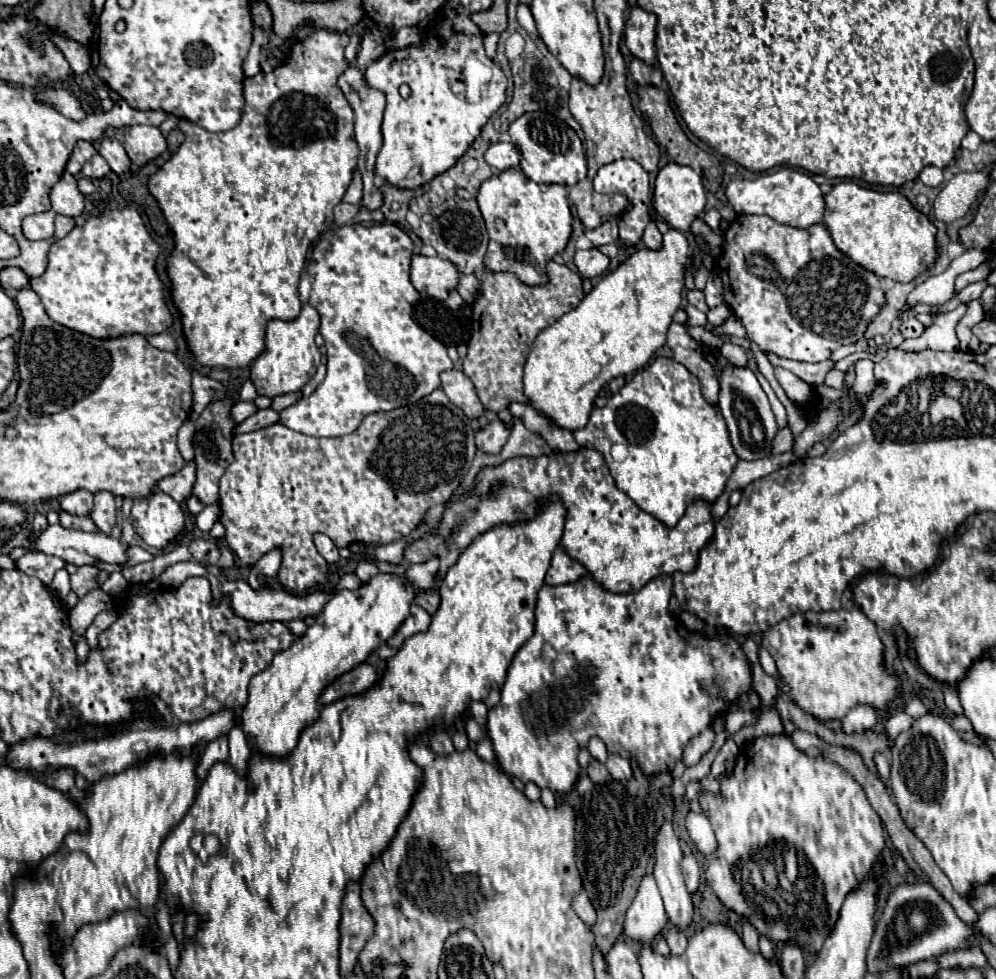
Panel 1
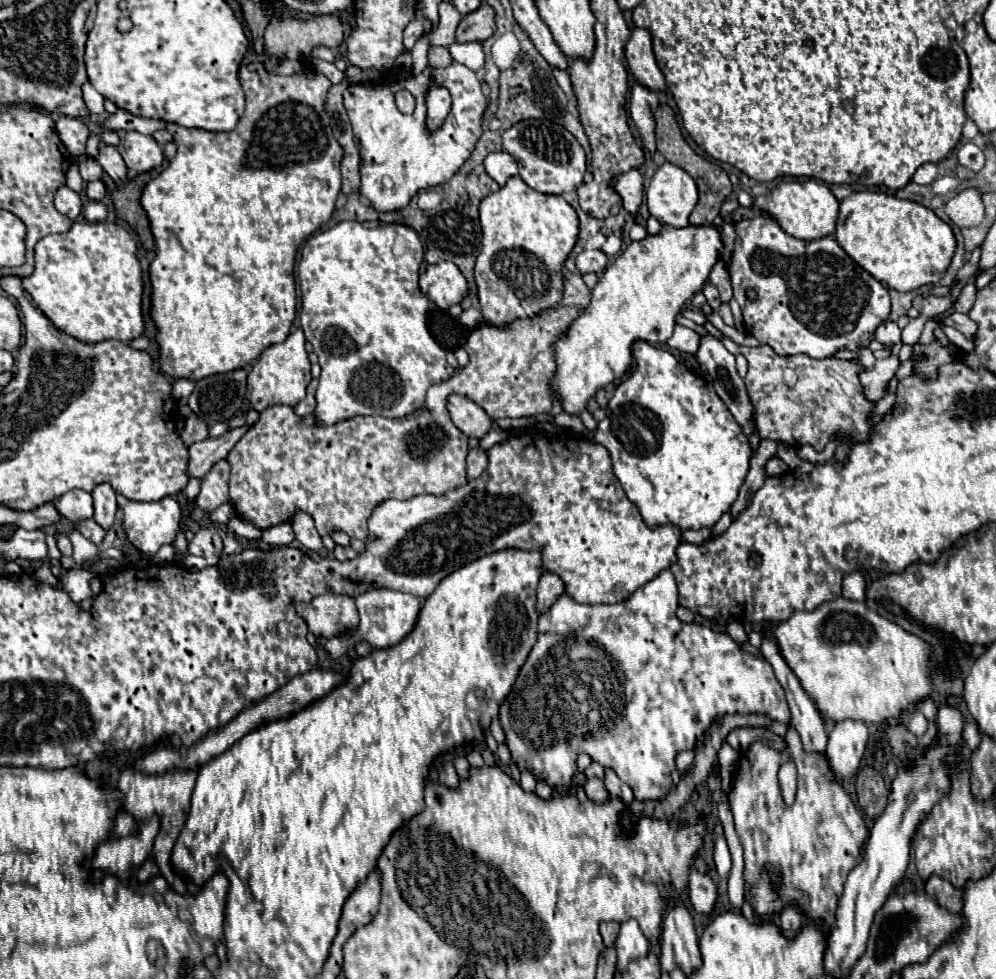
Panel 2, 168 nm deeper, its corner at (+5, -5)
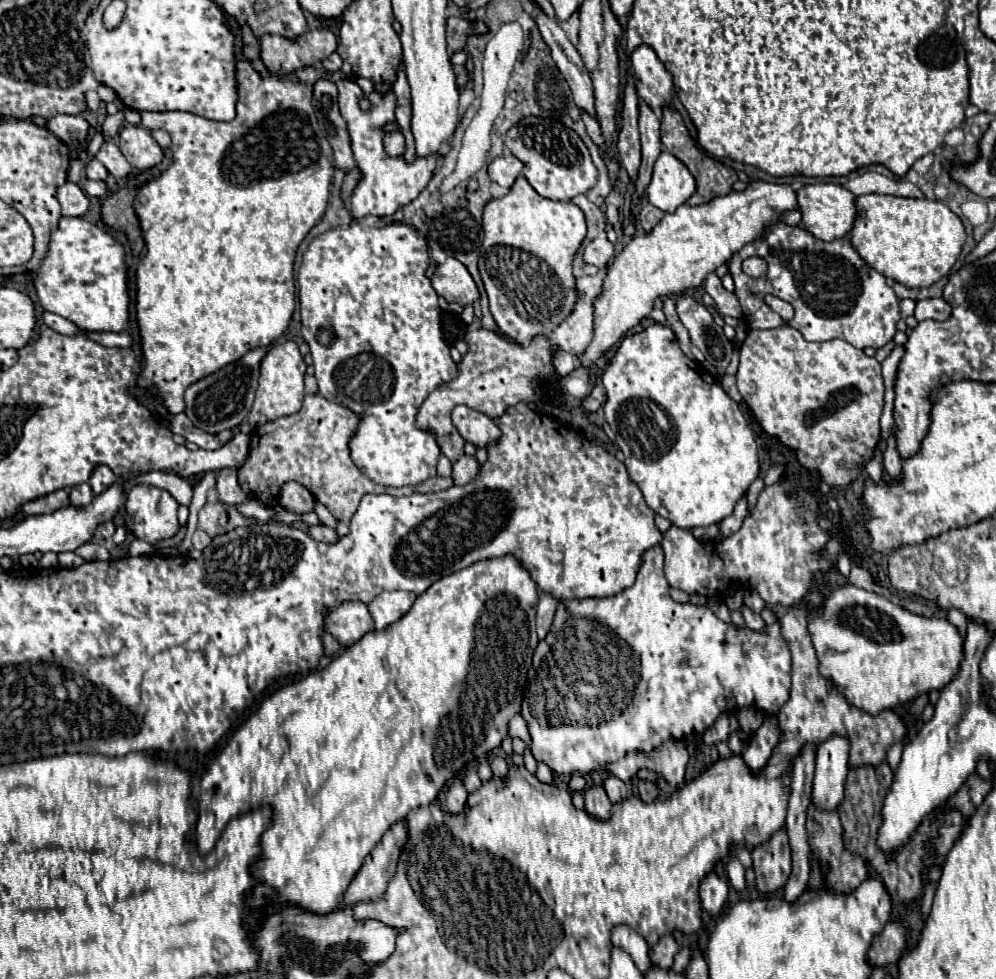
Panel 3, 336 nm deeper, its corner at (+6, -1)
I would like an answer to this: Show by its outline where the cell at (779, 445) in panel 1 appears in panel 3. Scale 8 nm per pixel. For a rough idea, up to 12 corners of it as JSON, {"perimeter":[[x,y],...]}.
{"perimeter":[[747,496],[737,502],[733,514],[719,524],[727,538],[741,528],[747,516]]}

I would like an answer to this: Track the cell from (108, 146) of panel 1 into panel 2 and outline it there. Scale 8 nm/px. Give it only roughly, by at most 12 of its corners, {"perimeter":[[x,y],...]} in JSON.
{"perimeter":[[100,144],[98,162],[114,182],[126,180],[126,164],[114,146]]}

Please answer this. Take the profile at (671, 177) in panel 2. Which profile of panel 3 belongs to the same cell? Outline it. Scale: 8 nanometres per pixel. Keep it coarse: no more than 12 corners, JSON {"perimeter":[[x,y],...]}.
{"perimeter":[[661,152],[647,200],[675,212],[695,192],[695,178]]}

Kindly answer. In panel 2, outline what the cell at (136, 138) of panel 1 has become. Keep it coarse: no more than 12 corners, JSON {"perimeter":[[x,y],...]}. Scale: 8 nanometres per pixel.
{"perimeter":[[128,132],[122,157],[129,181],[160,166],[162,146],[152,136]]}

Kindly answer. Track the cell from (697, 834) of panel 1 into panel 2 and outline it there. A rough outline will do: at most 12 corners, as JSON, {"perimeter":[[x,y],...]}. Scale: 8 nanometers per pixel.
{"perimeter":[[724,836],[714,840],[714,862],[720,878],[732,870]]}

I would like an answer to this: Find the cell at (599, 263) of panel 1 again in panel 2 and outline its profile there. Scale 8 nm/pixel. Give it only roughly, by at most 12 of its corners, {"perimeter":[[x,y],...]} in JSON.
{"perimeter":[[584,250],[576,266],[582,274],[604,272],[608,258],[602,250]]}

